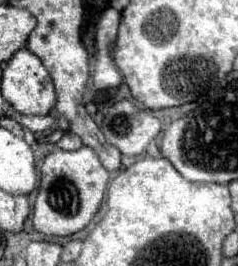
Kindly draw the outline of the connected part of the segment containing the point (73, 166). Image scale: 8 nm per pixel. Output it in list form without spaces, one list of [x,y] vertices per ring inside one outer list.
[[[83,145],[77,151],[55,149],[49,153],[41,167],[41,187],[33,209],[35,229],[39,233],[55,237],[69,237],[85,229],[101,207],[109,179],[109,171],[103,169],[97,153],[91,147]]]

